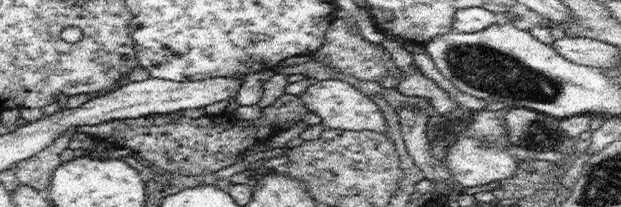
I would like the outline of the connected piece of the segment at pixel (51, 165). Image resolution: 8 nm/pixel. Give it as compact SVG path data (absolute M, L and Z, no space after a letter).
M78 127L64 130L47 150L31 156L28 160L16 164L17 186L31 186L37 191L50 187L53 172L62 165L61 153L69 145L69 138L76 132Z

